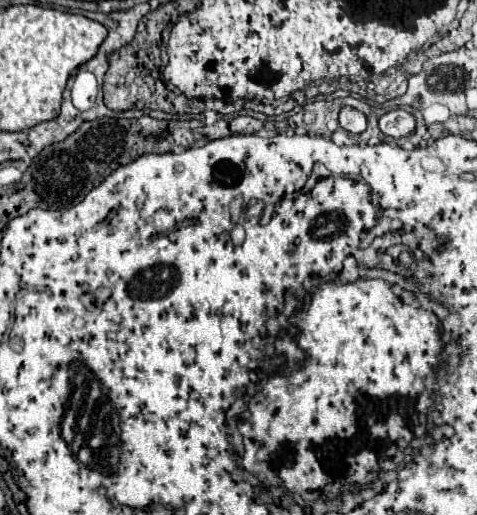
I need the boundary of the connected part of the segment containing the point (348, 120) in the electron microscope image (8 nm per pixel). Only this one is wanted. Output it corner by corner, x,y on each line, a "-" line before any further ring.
344,106
340,110
340,116
338,116
338,122
344,130
348,130
350,134
362,134
366,130
366,116
350,106

